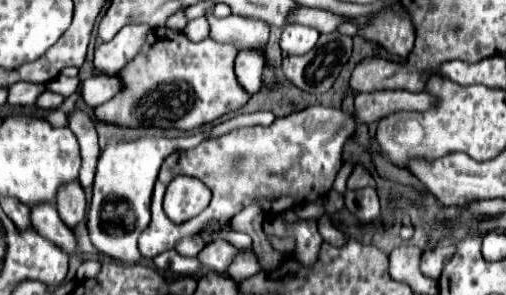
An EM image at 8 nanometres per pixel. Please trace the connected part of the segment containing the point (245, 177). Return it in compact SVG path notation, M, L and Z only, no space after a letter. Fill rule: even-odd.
M383 90L383 92L371 92L371 94L357 94L355 96L355 114L345 114L343 110L337 108L327 108L327 106L309 106L301 112L293 112L285 118L275 118L275 122L271 126L249 126L249 128L237 128L231 130L219 138L211 138L201 142L197 148L193 150L177 150L173 154L169 154L165 158L159 171L159 178L155 182L155 194L153 194L153 204L151 204L151 222L149 226L141 232L139 236L139 250L145 258L155 258L157 254L165 252L165 250L173 250L175 244L181 238L187 236L195 236L201 234L203 228L207 224L211 224L211 220L229 220L233 218L239 210L257 204L267 216L273 214L283 214L285 210L289 210L291 206L297 204L307 204L307 202L315 202L319 198L323 198L333 182L335 176L341 168L341 158L343 158L343 146L345 142L355 134L359 124L371 124L375 120L381 120L383 116L389 116L393 112L399 110L417 110L417 112L425 112L433 106L433 98L427 92L409 92L409 90ZM177 174L185 174L185 176L195 176L199 180L203 180L209 190L213 192L211 204L205 208L203 214L191 218L189 222L183 224L175 224L167 218L167 214L163 212L163 194L165 188L169 184L169 180Z

